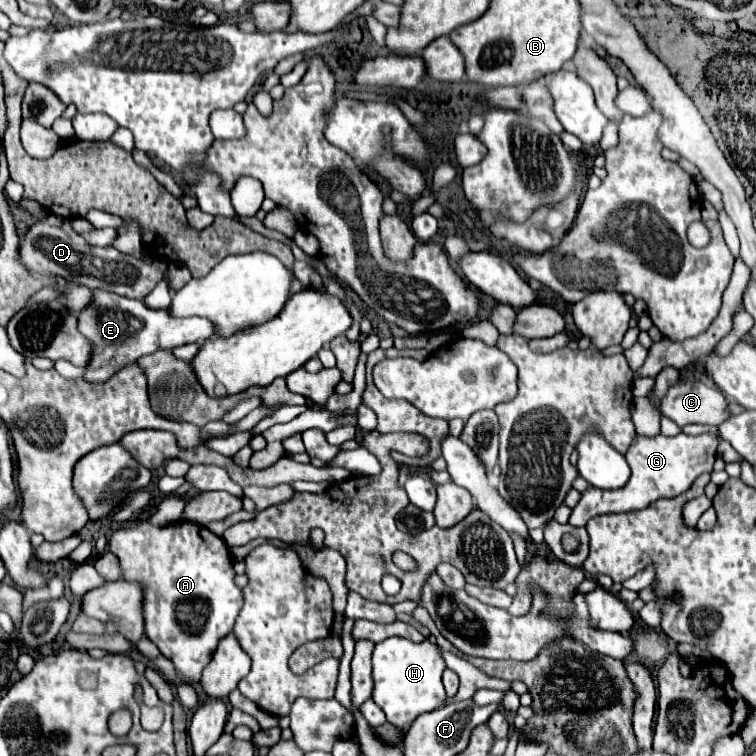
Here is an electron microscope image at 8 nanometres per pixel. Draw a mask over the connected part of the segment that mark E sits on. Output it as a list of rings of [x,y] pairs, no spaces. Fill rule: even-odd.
[[[93,290],[93,300],[79,314],[77,328],[93,344],[93,360],[89,360],[83,374],[87,382],[105,382],[117,370],[145,354],[173,350],[189,342],[203,342],[215,334],[215,326],[205,318],[173,318],[167,310],[151,310],[143,302],[101,290]]]

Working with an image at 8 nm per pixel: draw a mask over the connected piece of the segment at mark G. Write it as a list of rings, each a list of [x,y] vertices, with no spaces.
[[[681,432],[673,438],[663,434],[653,438],[637,436],[627,452],[627,460],[631,466],[631,480],[627,482],[627,486],[621,490],[599,490],[591,486],[587,492],[583,492],[579,504],[573,508],[569,516],[569,524],[585,526],[587,520],[597,514],[641,510],[659,498],[673,498],[677,494],[683,494],[685,490],[691,488],[693,480],[699,474],[713,470],[713,462],[717,458],[717,444],[719,438],[713,434],[687,436]]]

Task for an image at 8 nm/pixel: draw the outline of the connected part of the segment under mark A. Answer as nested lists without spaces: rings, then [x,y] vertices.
[[[179,520],[177,524],[163,528],[157,528],[149,522],[139,522],[135,526],[115,530],[109,540],[109,552],[113,552],[119,560],[121,578],[139,582],[145,588],[145,636],[161,650],[165,658],[175,664],[175,670],[181,678],[197,684],[203,668],[209,664],[213,652],[217,650],[219,640],[233,630],[235,618],[243,604],[241,588],[237,588],[233,582],[233,560],[223,538],[189,520]]]

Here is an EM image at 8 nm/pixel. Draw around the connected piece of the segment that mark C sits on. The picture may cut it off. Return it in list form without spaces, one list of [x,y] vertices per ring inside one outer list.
[[[687,378],[681,380],[677,386],[671,386],[665,398],[661,400],[659,410],[663,416],[671,418],[679,426],[717,426],[731,416],[727,398],[717,388],[711,388],[695,378]]]

